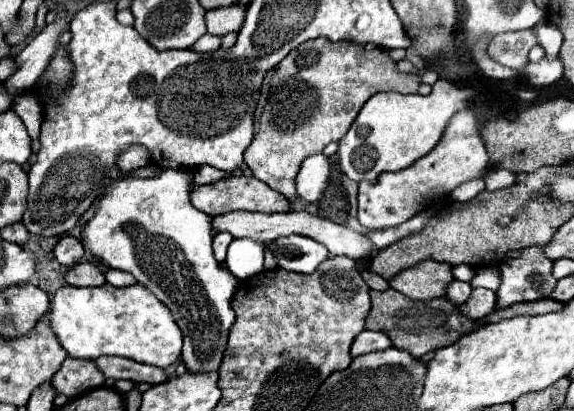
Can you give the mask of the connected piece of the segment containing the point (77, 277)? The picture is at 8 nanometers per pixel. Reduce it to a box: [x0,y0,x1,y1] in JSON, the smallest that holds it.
[65,261,105,287]

